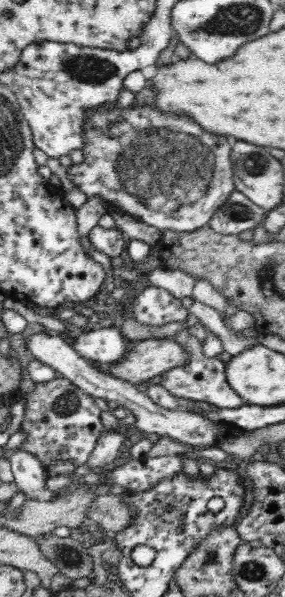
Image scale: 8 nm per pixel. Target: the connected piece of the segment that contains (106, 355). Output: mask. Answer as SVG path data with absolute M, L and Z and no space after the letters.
M113 325L109 327L84 329L77 333L73 348L89 362L107 364L121 362L133 348L133 341L121 333L121 329Z

